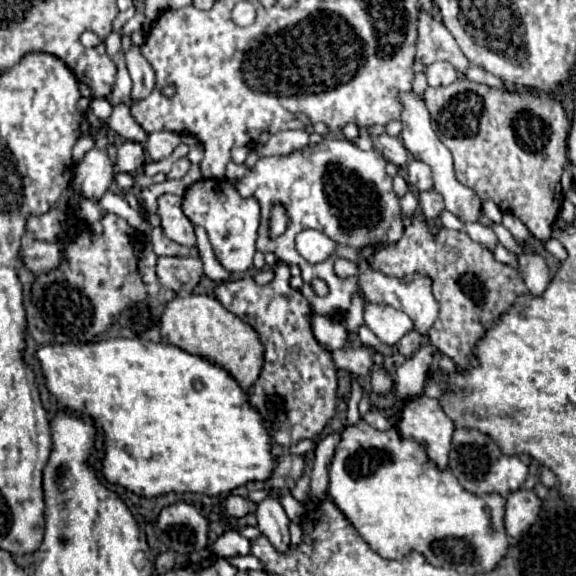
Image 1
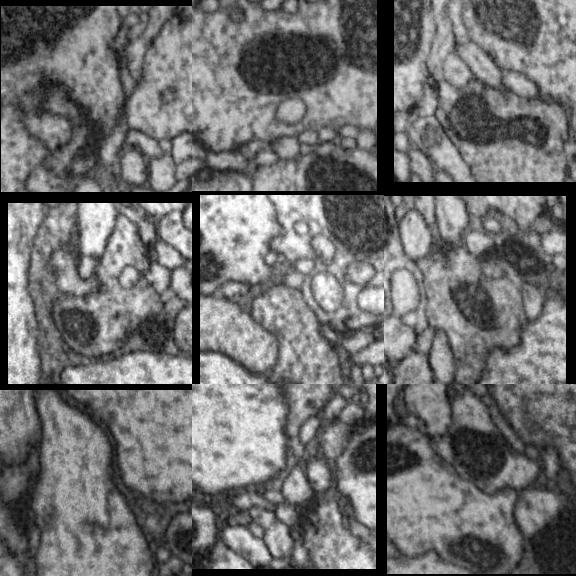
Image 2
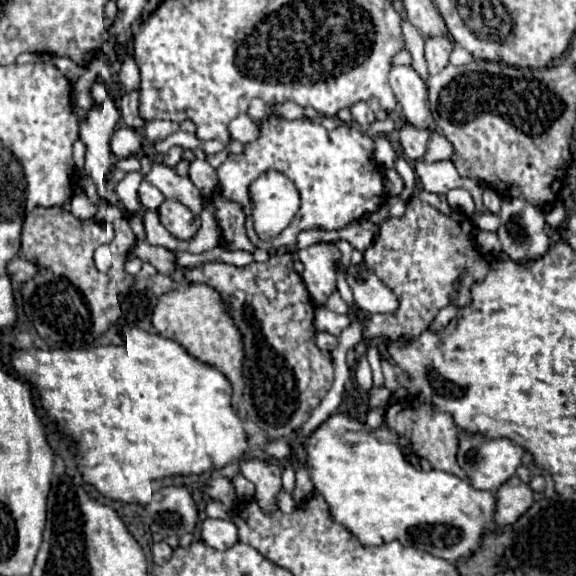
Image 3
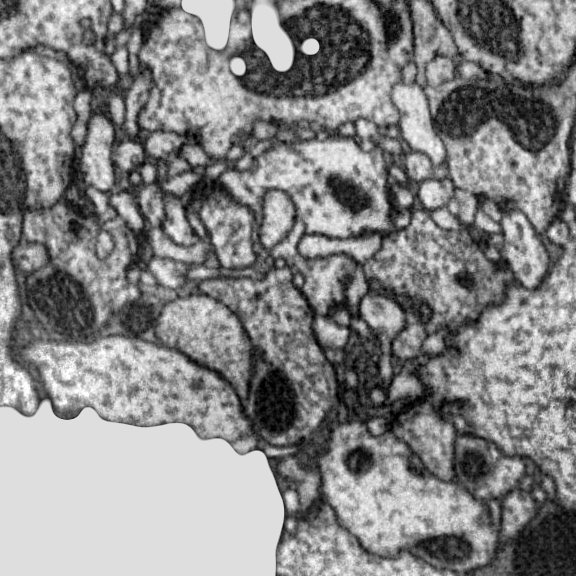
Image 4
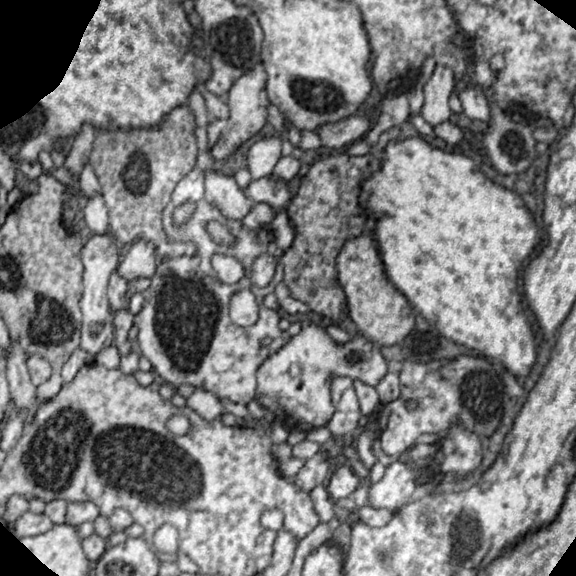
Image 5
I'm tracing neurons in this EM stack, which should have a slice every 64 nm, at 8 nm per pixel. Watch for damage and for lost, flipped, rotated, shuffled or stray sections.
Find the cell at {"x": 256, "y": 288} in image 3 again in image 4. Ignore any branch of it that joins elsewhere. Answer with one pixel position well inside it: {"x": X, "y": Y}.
{"x": 293, "y": 389}

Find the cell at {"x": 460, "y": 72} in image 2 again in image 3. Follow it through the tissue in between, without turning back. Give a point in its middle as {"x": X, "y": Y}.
{"x": 437, "y": 49}

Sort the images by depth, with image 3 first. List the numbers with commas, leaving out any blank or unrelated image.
3, 4, 1, 5, 2

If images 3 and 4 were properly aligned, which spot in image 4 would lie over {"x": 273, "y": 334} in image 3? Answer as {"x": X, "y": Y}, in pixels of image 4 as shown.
{"x": 274, "y": 345}

